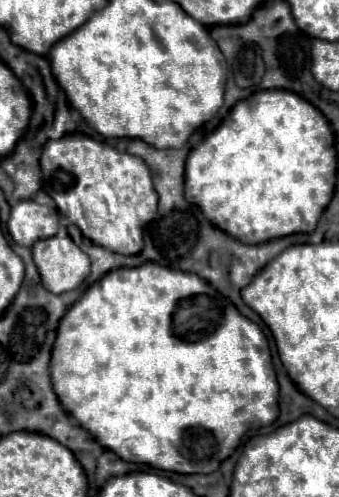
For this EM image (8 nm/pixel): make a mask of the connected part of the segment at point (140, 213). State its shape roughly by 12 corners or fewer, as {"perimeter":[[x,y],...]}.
{"perimeter":[[86,135],[44,145],[42,189],[84,237],[140,253],[150,169]]}

